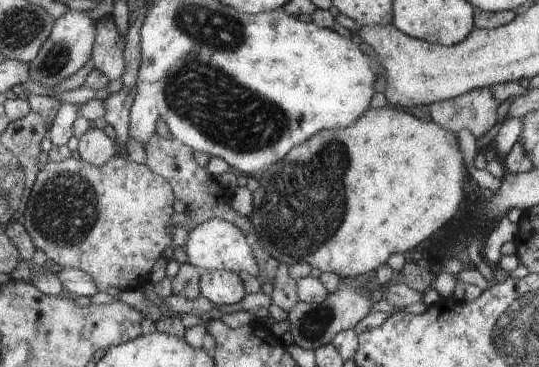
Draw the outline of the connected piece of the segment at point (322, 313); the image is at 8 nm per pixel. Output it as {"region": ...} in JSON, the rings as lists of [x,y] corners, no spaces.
{"region":[[[367,273],[365,276],[358,278],[345,278],[345,280],[340,279],[340,284],[336,293],[328,293],[327,299],[320,304],[316,303],[305,303],[298,301],[289,311],[288,320],[291,323],[291,335],[293,335],[293,341],[299,347],[305,349],[316,350],[325,344],[331,344],[333,338],[340,331],[351,330],[363,319],[367,314],[369,314],[370,308],[373,303],[378,299],[378,292],[376,294],[372,293],[369,298],[367,298],[363,292],[359,290],[366,281],[367,276],[372,274]]]}

